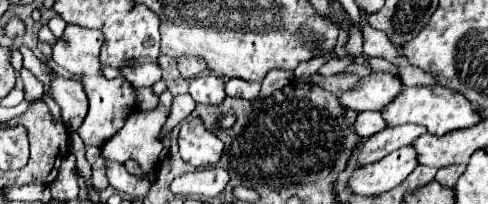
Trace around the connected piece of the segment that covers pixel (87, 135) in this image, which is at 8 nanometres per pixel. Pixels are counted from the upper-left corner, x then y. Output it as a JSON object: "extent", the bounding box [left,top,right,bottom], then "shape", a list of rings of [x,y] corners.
{"extent":[51,24,137,146],"shape":[[[69,24],[63,32],[63,38],[53,46],[53,54],[51,54],[51,58],[57,66],[61,66],[81,78],[83,90],[89,98],[89,112],[87,112],[83,124],[77,128],[77,134],[81,136],[81,140],[87,146],[101,146],[107,142],[107,138],[111,138],[115,132],[119,132],[119,128],[123,128],[127,116],[135,110],[135,102],[137,102],[135,88],[129,80],[125,80],[123,76],[107,80],[103,76],[103,72],[99,68],[101,44],[103,44],[103,34],[99,30],[87,30],[87,28]]]}

